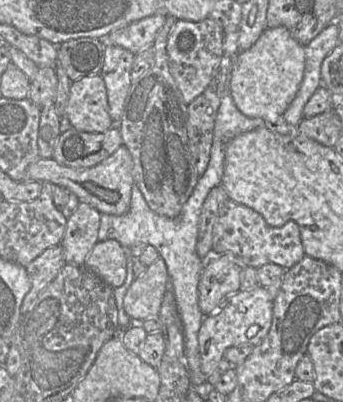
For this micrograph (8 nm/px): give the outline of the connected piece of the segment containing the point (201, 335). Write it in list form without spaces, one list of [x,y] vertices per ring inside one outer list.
[[[258,286],[248,291],[238,291],[228,296],[219,308],[203,318],[198,332],[200,371],[208,377],[223,361],[224,352],[231,347],[258,345],[272,324],[273,300],[266,287]]]

